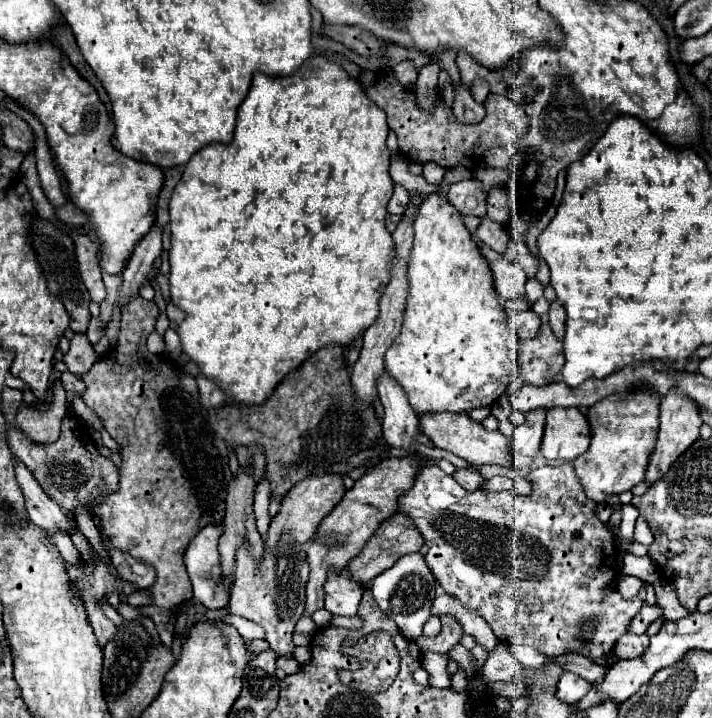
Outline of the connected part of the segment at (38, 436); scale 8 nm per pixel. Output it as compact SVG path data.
M52 372L52 402L46 410L34 408L34 406L20 406L18 412L18 426L20 430L34 442L50 444L56 442L60 436L60 424L62 418L68 412L68 400L66 390L60 382L60 372Z

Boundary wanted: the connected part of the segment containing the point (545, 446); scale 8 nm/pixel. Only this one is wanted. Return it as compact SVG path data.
M552 408L546 412L540 454L548 460L574 460L588 450L590 424L578 408Z

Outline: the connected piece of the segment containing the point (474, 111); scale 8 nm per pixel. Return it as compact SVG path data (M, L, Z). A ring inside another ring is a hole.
M464 84L454 88L454 106L452 106L452 110L454 110L454 116L464 124L476 124L484 118L484 106L478 104L472 98L470 90Z

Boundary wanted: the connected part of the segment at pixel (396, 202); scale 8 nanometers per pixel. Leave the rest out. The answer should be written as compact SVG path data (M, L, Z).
M396 184L396 186L394 186L392 200L390 200L390 204L388 204L388 212L402 216L404 210L406 210L406 206L408 206L408 202L410 202L410 194L406 192L406 188L402 188L400 184Z

